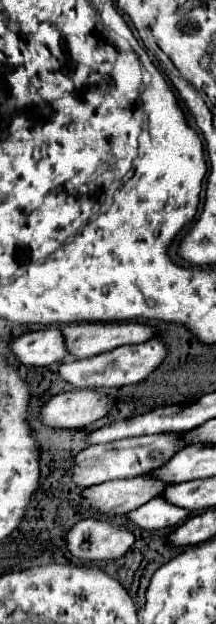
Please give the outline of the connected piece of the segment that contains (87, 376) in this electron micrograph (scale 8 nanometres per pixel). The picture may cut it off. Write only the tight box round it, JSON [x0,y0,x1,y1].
[60,341,166,389]

